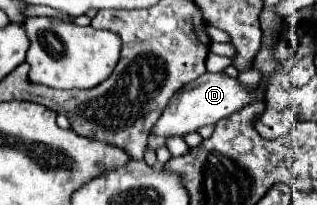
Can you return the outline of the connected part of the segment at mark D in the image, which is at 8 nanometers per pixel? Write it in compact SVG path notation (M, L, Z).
M225 73L201 75L181 89L179 93L175 93L175 97L171 97L171 101L163 109L159 121L153 125L151 133L155 137L165 137L165 139L169 139L169 137L185 137L187 133L193 133L199 127L215 125L223 117L229 117L231 113L235 113L243 105L255 101L255 97L259 97L259 89L249 93L245 87L239 85L237 79L231 79Z

